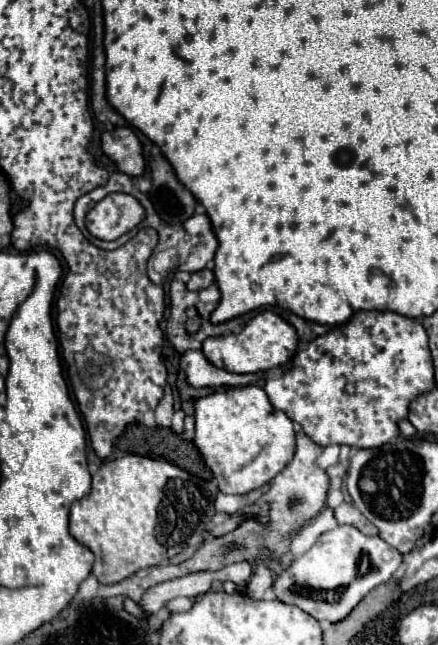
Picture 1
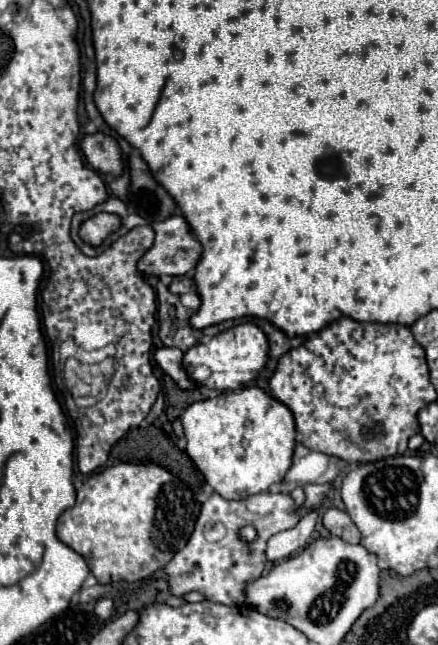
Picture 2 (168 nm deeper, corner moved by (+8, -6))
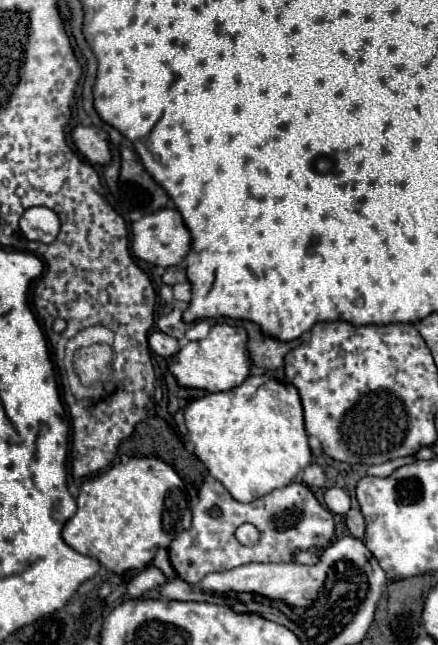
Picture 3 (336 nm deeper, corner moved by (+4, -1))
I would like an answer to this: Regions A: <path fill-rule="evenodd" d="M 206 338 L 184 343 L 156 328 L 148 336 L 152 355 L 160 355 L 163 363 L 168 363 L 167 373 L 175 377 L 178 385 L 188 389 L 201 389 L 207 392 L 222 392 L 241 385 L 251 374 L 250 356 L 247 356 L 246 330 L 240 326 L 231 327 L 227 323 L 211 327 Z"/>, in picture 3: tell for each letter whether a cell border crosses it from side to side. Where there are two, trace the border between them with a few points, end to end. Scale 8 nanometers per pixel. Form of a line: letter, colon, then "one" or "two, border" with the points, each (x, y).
A: two, border (182, 343), (176, 352), (162, 359)

